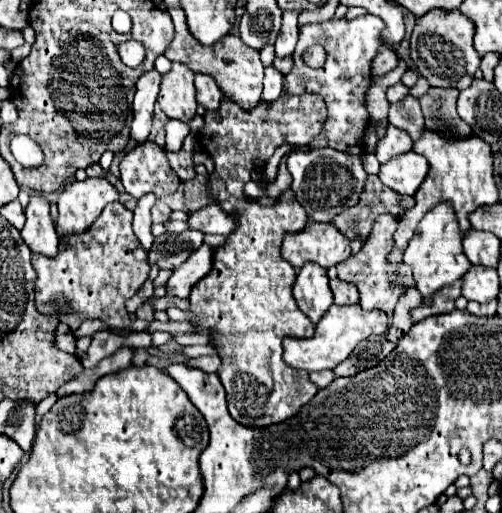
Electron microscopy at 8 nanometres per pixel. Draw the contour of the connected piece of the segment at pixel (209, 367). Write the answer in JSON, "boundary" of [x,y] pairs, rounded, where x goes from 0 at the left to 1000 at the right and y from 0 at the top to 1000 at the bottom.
{"boundary":[[[406,692],[406,696],[390,696],[390,700],[375,700],[371,708],[375,708],[375,715],[394,715],[406,727],[422,727],[422,723],[430,727],[438,715],[438,700],[430,692]]]}

